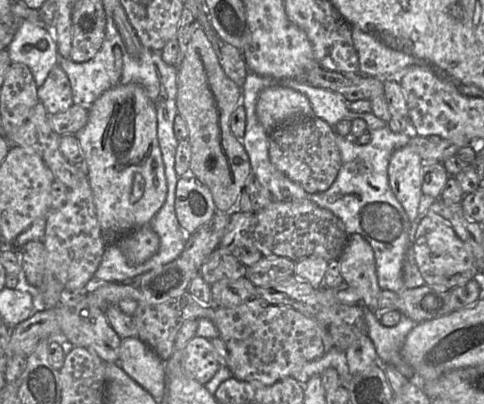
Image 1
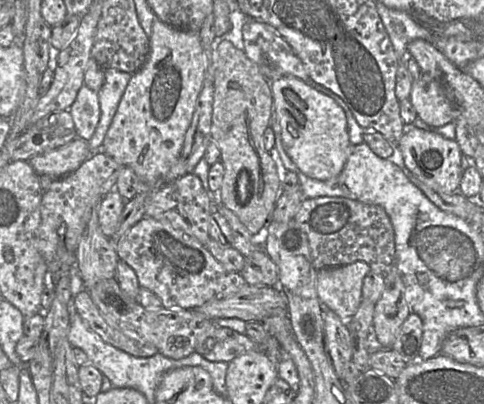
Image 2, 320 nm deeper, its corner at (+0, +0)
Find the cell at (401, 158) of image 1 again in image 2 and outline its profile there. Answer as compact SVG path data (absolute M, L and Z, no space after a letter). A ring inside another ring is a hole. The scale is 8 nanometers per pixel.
M405 124L405 131L397 146L404 167L430 188L447 194L460 193L463 175L462 152L455 140Z

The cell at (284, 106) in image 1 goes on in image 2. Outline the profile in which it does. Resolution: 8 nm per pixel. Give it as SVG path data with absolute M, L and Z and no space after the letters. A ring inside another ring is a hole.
M292 76L270 81L274 115L281 127L281 141L286 154L306 176L325 181L342 171L348 155L347 119L343 109L309 82Z

